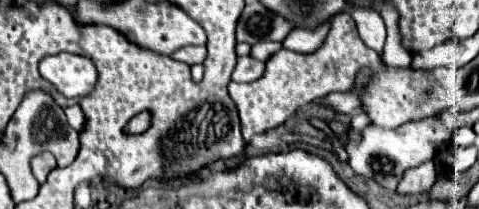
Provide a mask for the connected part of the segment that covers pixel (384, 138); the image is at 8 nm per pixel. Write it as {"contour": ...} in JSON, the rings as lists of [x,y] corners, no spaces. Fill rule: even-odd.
{"contour":[[[453,111],[441,113],[441,117],[429,117],[425,121],[411,121],[397,129],[379,129],[367,125],[363,129],[363,139],[357,147],[347,147],[349,165],[357,175],[369,177],[387,191],[395,191],[403,173],[425,161],[431,161],[441,147],[447,147],[453,133],[459,129],[457,115]]]}

